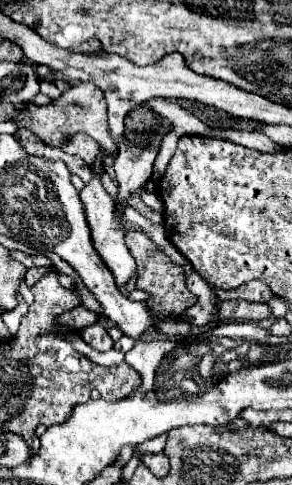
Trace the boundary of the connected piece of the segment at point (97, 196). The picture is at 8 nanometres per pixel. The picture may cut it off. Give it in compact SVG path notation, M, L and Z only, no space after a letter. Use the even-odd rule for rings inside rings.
M100 153L94 159L94 163L90 165L90 171L92 171L92 179L80 191L80 199L86 209L86 219L88 219L88 225L92 231L92 243L94 243L94 249L98 251L98 255L102 257L102 261L106 263L106 267L110 269L110 273L114 275L118 287L122 287L134 277L136 263L134 263L132 255L128 253L128 247L124 245L124 225L122 225L122 217L118 217L118 213L114 213L114 197L104 189L104 185L100 181L100 177L106 173L104 171L104 153Z

